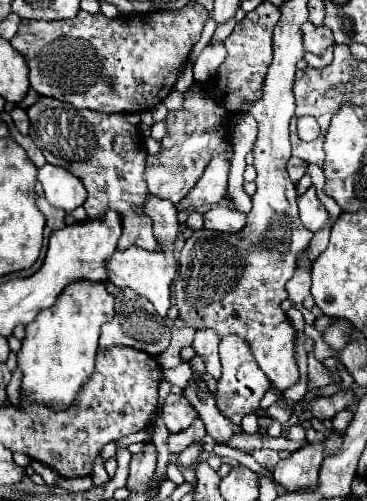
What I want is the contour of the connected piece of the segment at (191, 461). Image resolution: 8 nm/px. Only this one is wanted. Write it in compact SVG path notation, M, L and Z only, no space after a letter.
M195 441L195 443L191 443L187 449L183 449L181 453L179 453L179 467L181 467L181 471L183 469L187 469L187 467L193 467L197 461L199 461L199 455L203 453L203 443L201 441Z

